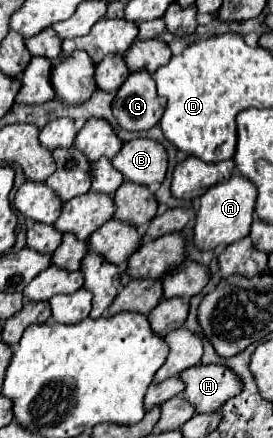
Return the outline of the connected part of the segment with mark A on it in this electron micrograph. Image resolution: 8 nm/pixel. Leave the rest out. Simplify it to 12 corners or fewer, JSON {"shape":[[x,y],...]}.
{"shape":[[236,172],[200,198],[194,246],[246,238],[254,184]]}

